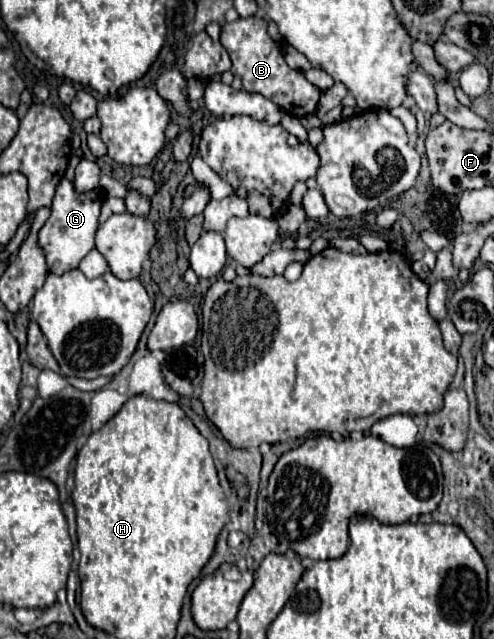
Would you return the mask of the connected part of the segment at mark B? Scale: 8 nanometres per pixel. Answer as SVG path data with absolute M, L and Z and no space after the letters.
M239 17L233 23L225 23L221 27L221 45L231 57L231 73L241 77L243 89L247 93L261 93L265 99L273 101L293 117L305 117L317 111L321 91L313 83L309 83L303 73L291 69L285 63L279 45L267 33L267 21L263 17Z

